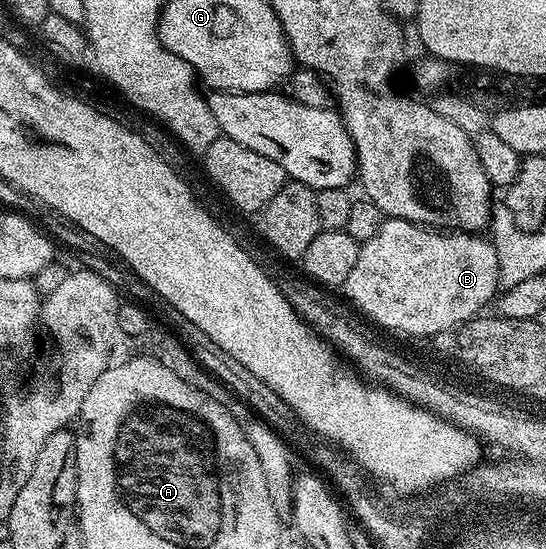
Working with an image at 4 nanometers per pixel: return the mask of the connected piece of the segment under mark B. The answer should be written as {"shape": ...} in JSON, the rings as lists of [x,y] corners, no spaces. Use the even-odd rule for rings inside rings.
{"shape":[[[385,218],[382,229],[361,243],[358,262],[342,288],[347,302],[367,317],[377,328],[389,327],[404,335],[433,337],[461,323],[479,316],[488,302],[495,300],[500,282],[500,265],[496,256],[496,244],[491,238],[471,231],[433,229],[427,225],[411,223],[405,219]]]}

